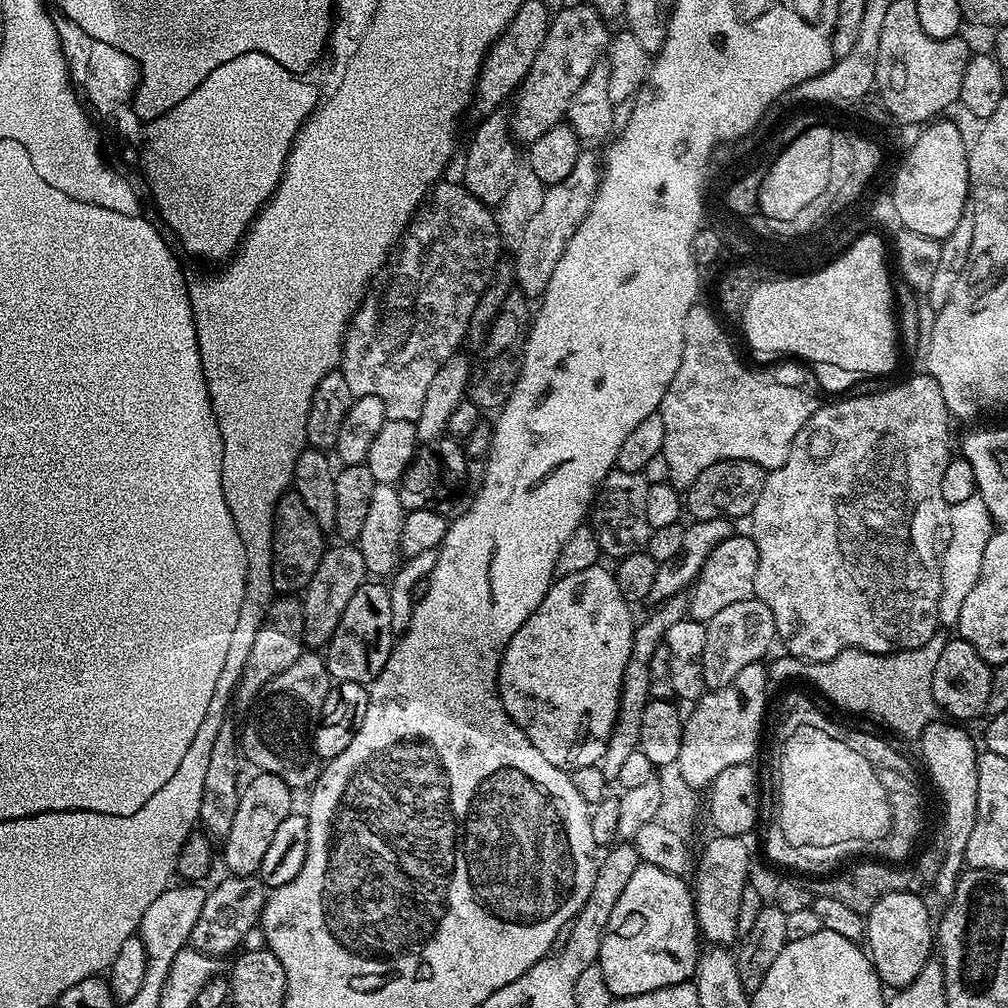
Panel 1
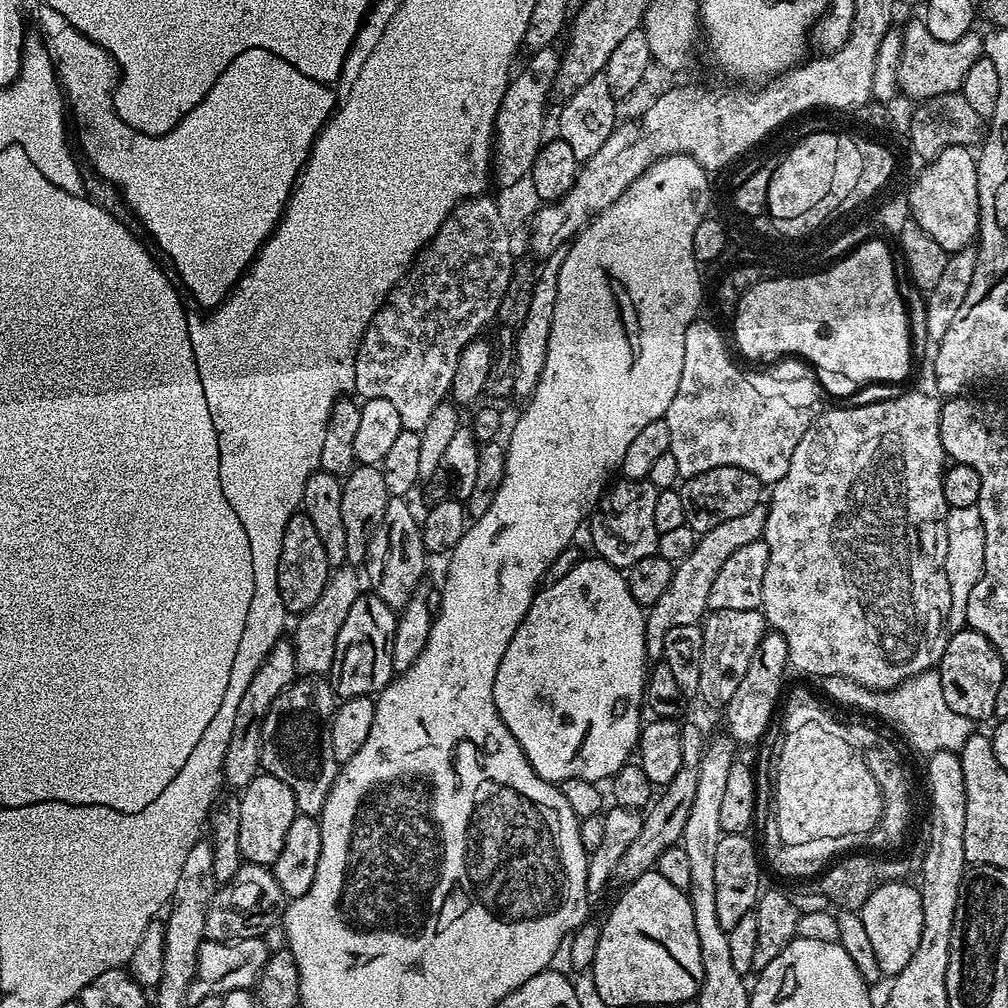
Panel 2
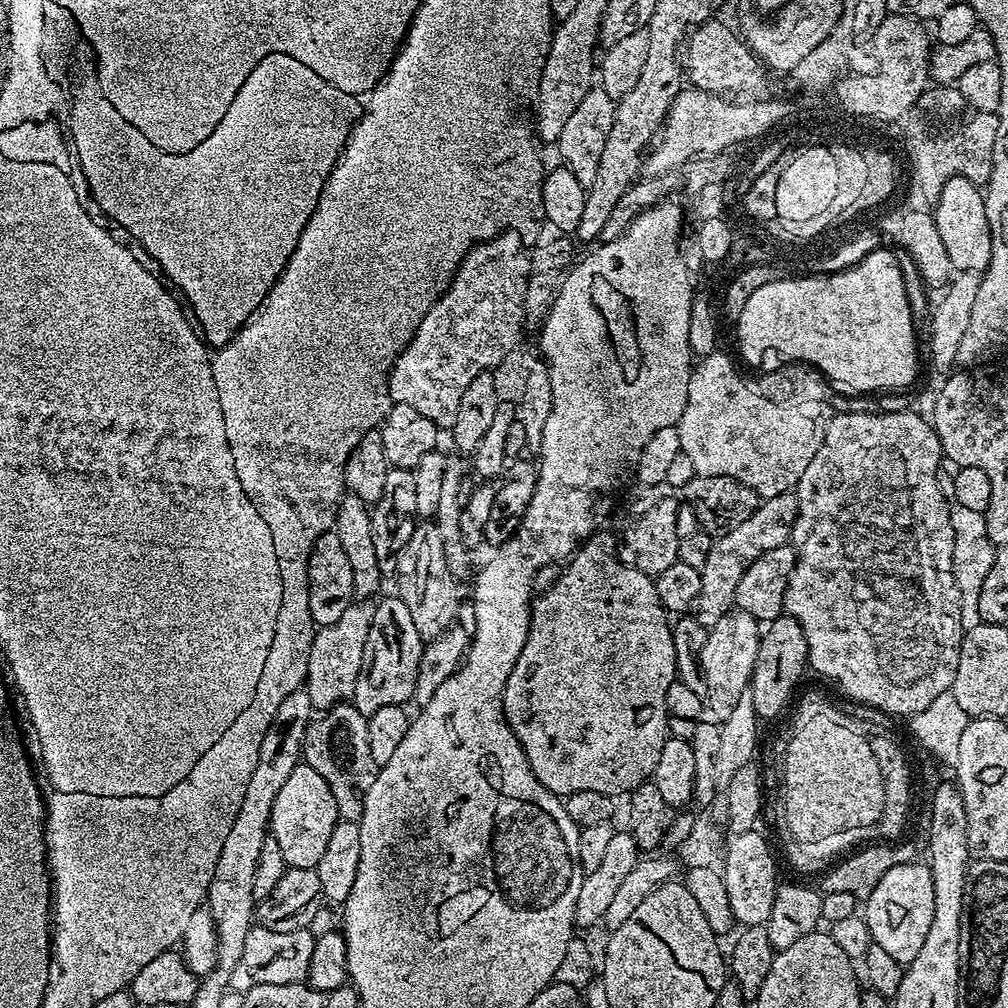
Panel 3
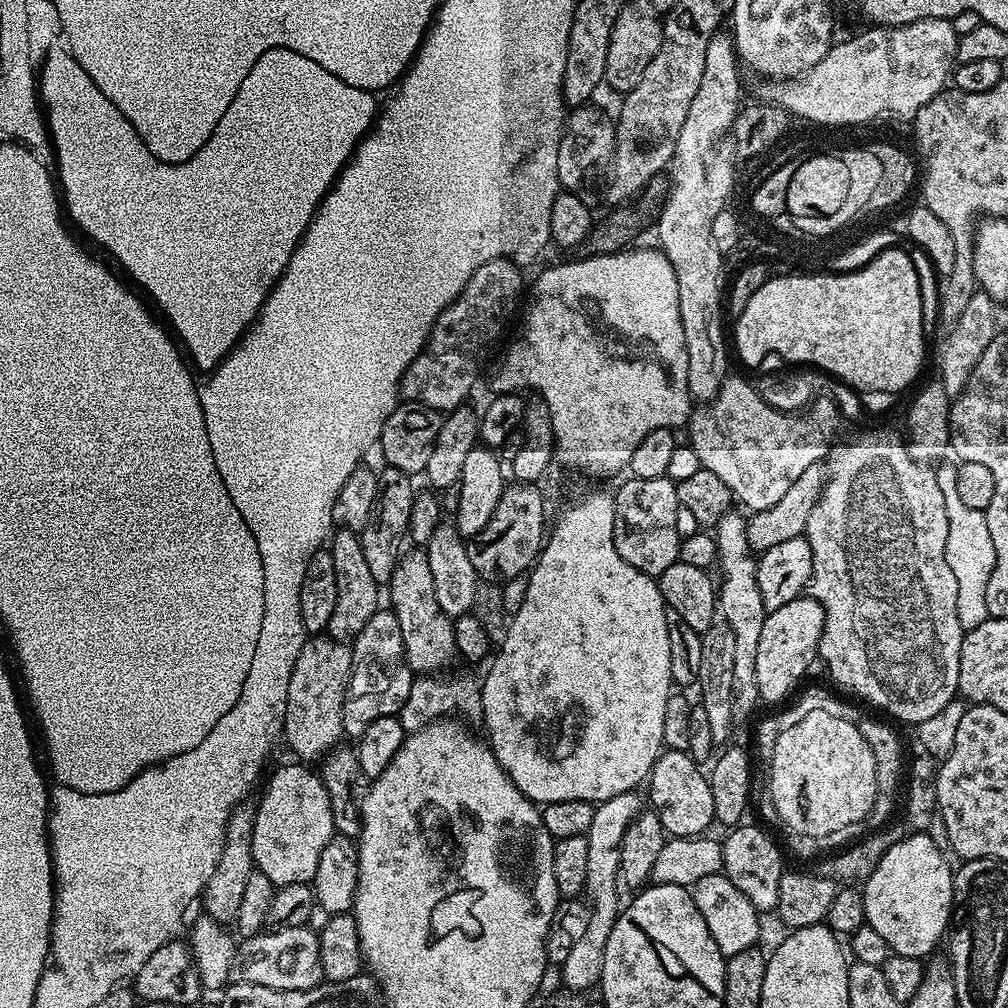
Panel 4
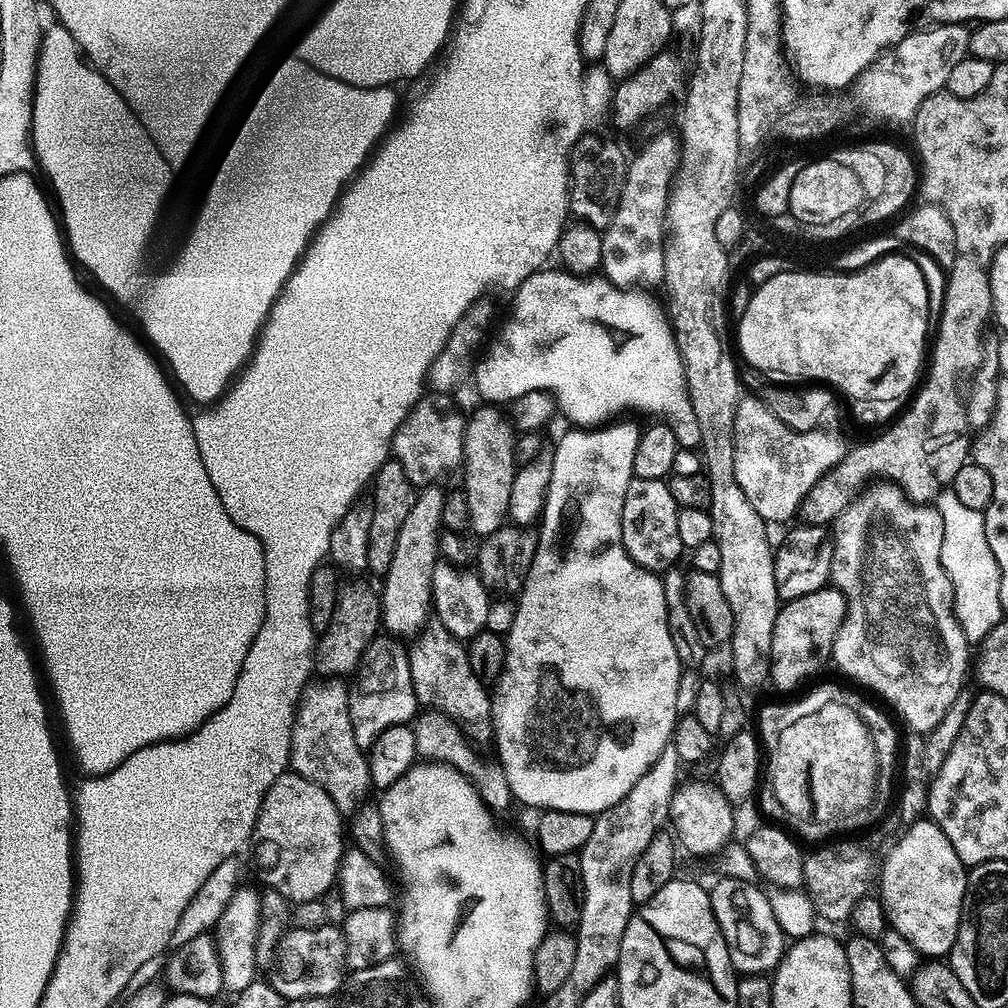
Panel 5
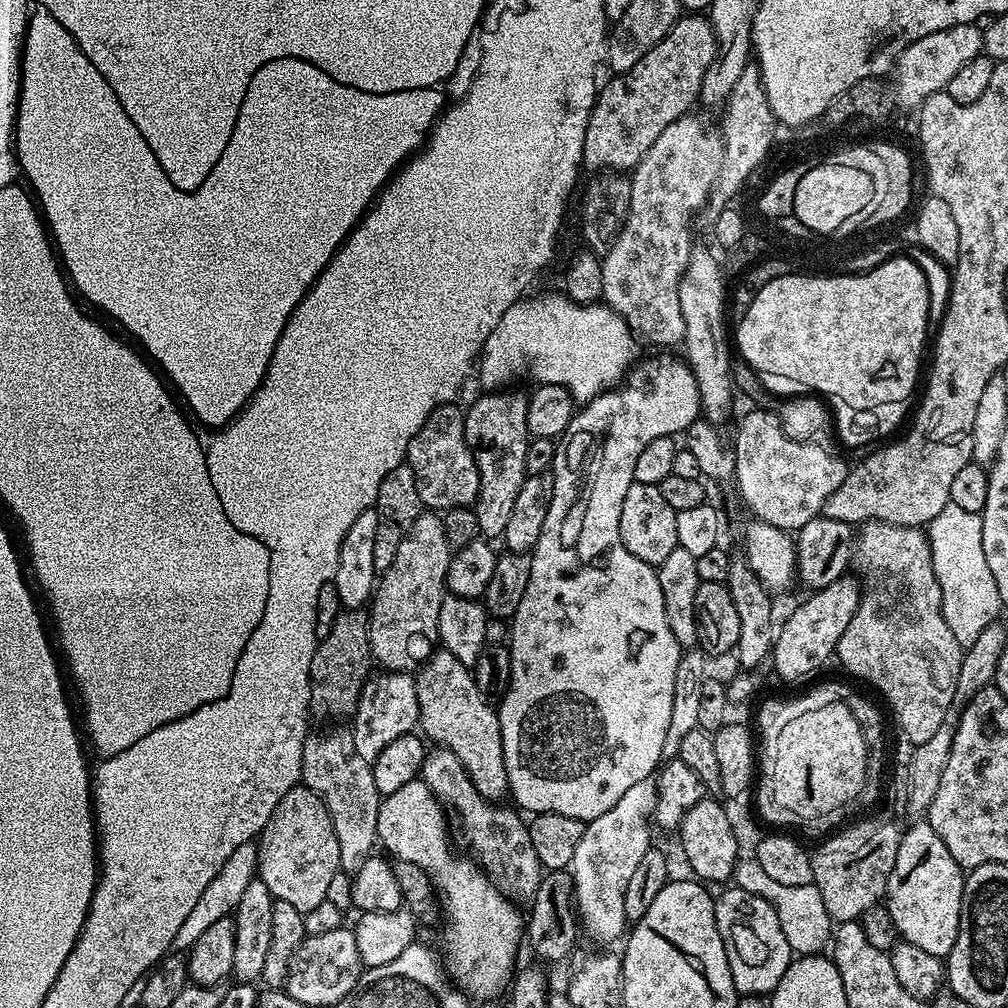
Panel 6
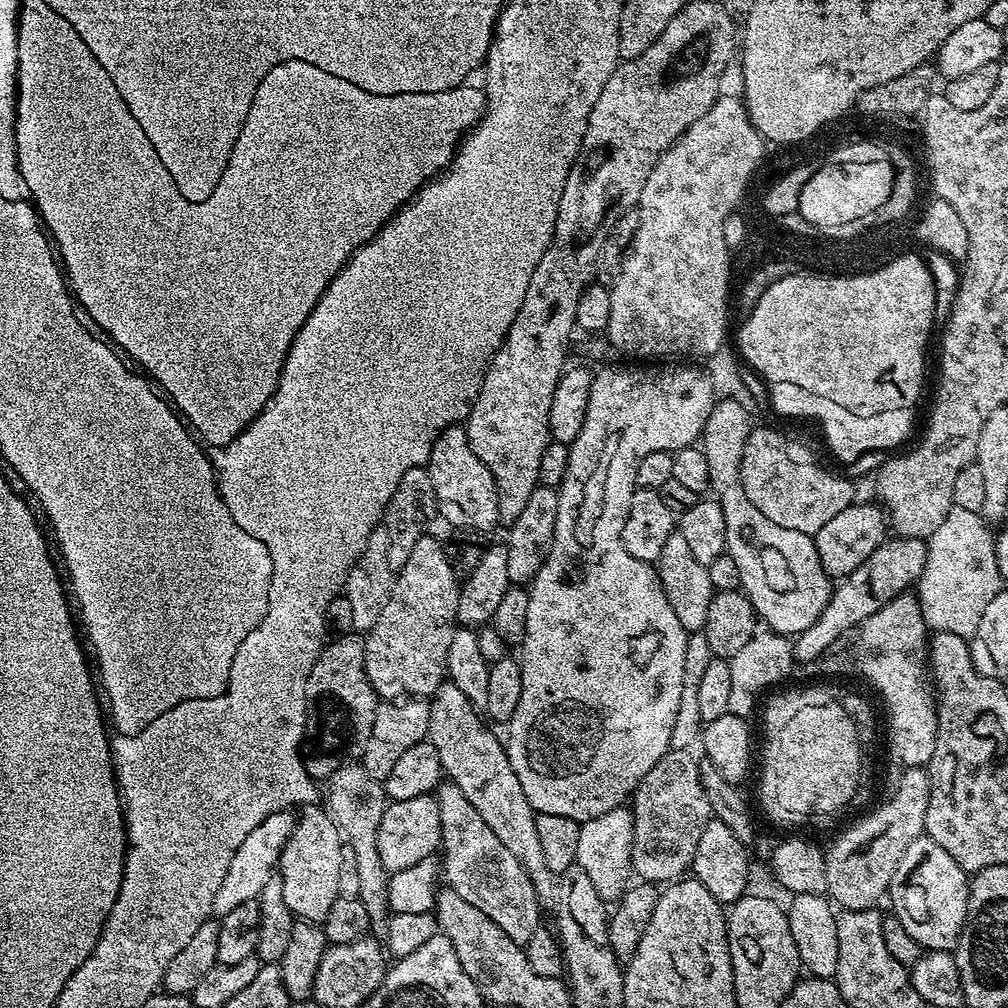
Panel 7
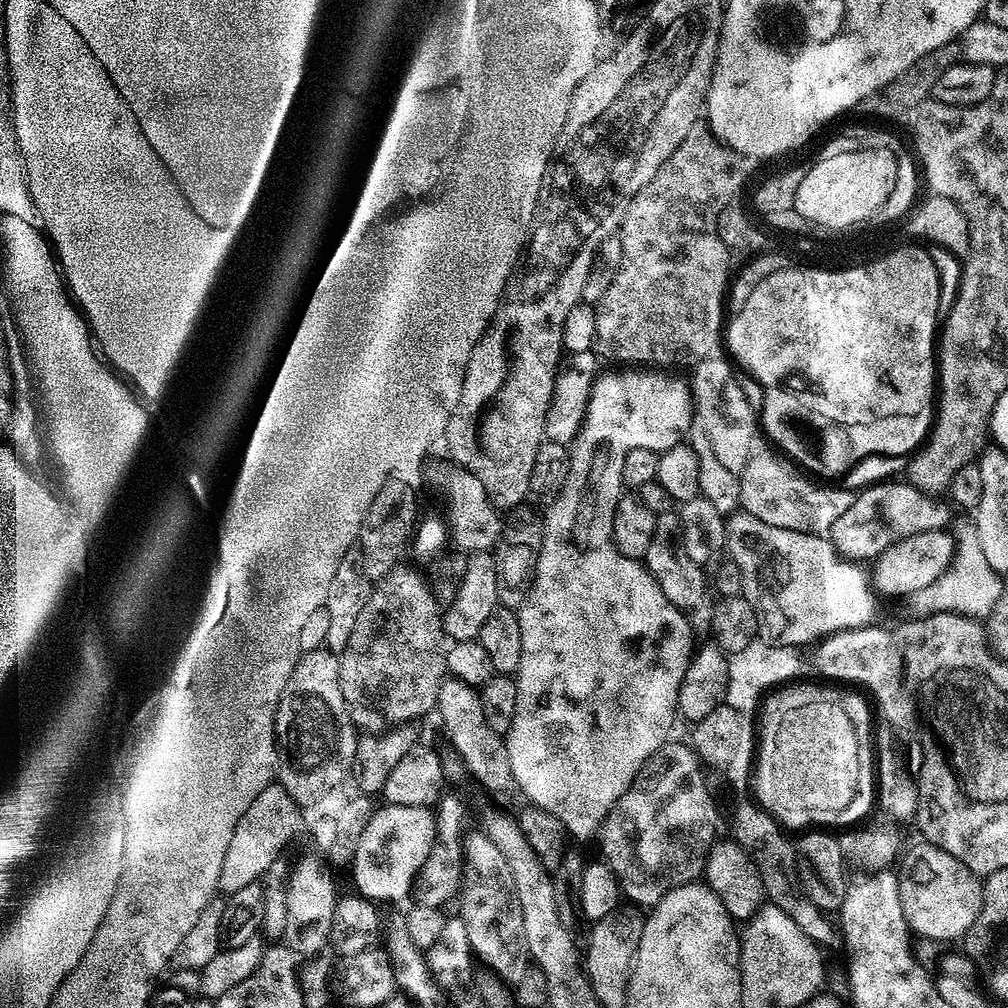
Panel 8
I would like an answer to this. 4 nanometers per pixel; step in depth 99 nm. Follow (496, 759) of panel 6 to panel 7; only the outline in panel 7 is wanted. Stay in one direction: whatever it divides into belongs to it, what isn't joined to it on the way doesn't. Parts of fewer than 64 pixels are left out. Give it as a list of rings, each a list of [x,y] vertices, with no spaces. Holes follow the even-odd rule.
[[[451,682],[440,685],[440,689],[427,701],[430,712],[427,743],[438,750],[438,758],[444,767],[444,776],[466,794],[470,806],[482,814],[486,826],[511,845],[518,862],[542,862],[542,845],[538,839],[537,812],[532,809],[526,794],[522,794],[522,782],[510,766],[505,741],[500,740],[484,725],[485,717],[462,694],[462,690]]]

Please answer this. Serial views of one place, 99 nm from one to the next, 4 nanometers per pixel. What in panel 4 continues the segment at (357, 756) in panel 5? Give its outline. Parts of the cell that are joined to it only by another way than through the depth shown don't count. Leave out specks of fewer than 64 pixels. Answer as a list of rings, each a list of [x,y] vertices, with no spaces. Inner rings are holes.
[[[312,638],[297,654],[294,670],[288,687],[288,712],[284,716],[283,743],[292,747],[293,757],[304,762],[319,761],[341,743],[345,735],[343,728],[343,702],[347,698],[352,674],[352,649],[347,643],[337,643],[331,638]]]

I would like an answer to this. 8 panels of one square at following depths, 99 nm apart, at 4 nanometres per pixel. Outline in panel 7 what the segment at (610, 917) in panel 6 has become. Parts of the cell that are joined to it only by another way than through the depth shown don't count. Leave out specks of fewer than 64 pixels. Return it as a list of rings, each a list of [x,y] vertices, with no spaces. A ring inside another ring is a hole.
[[[626,806],[607,811],[580,825],[576,863],[589,875],[590,882],[606,904],[615,903],[627,891],[632,880],[633,816]]]

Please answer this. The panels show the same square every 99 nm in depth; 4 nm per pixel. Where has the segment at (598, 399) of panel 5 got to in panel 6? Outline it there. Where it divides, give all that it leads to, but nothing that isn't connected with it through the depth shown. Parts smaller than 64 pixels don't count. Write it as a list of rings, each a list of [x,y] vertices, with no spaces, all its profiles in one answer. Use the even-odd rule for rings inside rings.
[[[559,294],[521,298],[514,312],[498,324],[490,334],[487,354],[478,360],[481,389],[507,385],[507,380],[529,372],[536,382],[560,384],[573,400],[587,402],[625,379],[626,370],[637,359],[638,345],[628,323],[603,302],[578,304],[567,294]]]

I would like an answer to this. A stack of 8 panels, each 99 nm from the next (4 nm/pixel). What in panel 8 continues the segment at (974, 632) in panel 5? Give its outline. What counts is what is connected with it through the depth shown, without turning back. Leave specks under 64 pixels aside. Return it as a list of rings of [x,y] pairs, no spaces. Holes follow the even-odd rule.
[[[971,519],[964,520],[954,529],[955,551],[948,568],[930,586],[918,590],[907,601],[913,617],[934,616],[939,612],[953,612],[958,616],[967,616],[969,620],[983,621],[998,602],[998,594],[1002,587],[1001,573],[996,572],[990,562],[986,562],[986,554],[982,554],[982,545],[978,542],[976,525]]]

